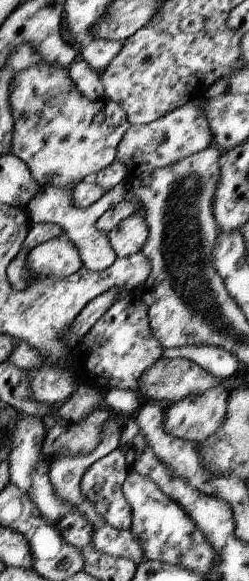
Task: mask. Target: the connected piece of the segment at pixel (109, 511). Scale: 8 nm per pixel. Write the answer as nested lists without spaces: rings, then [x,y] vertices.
[[[118,448],[108,453],[104,458],[97,460],[89,470],[85,472],[81,480],[82,494],[94,504],[96,512],[100,514],[108,525],[119,530],[131,528],[131,506],[123,495],[122,485],[130,470],[127,468],[127,458]]]

